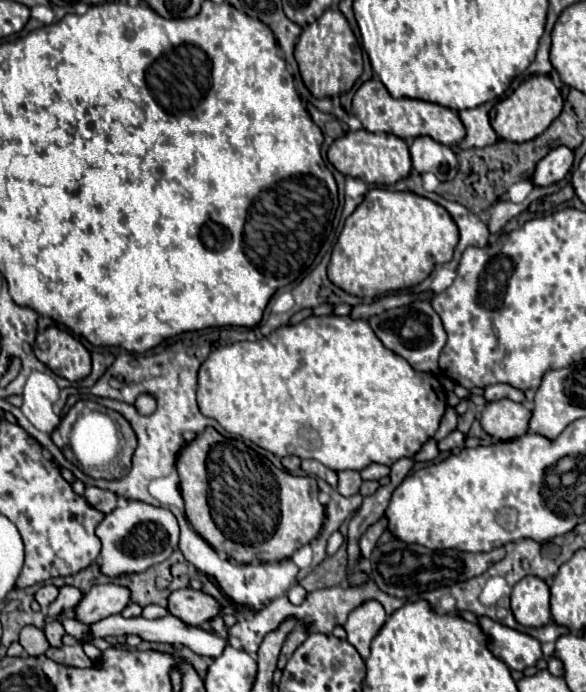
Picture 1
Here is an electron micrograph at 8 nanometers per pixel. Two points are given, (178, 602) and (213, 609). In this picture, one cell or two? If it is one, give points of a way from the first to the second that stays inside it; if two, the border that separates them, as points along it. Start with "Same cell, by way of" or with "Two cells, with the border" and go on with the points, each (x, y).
Same cell, by way of (195, 606)

